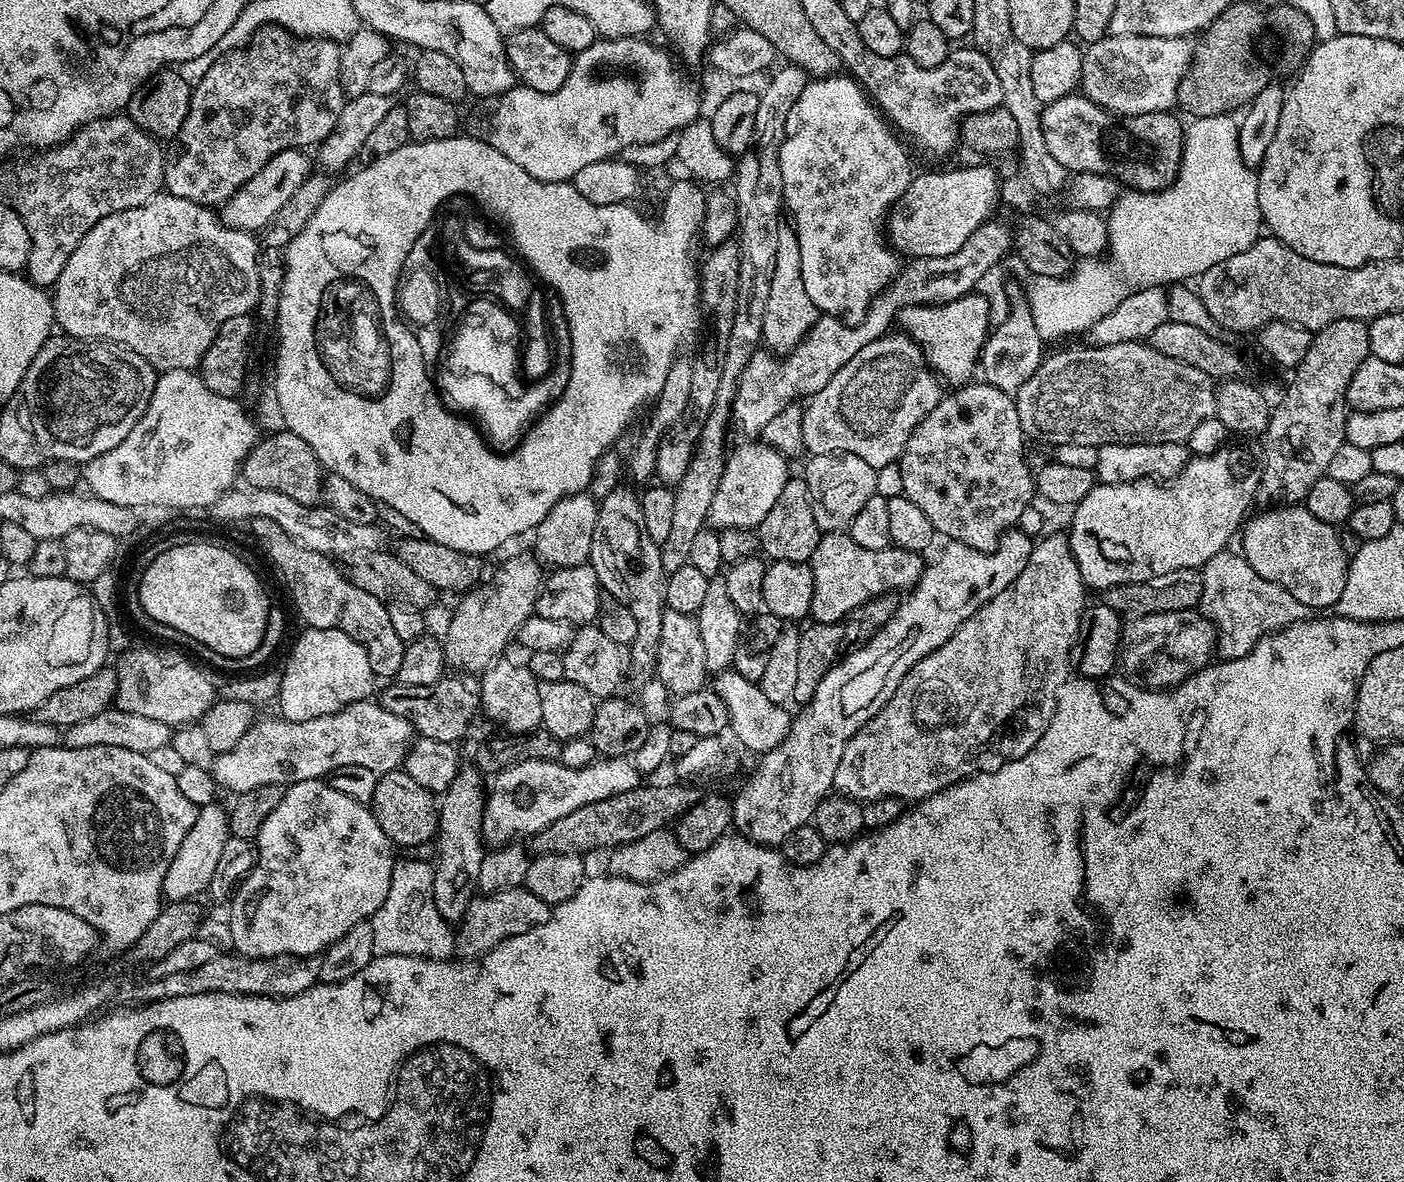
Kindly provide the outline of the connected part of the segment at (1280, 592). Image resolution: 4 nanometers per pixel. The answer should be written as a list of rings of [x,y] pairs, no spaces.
[[[1232,550],[1219,552],[1200,571],[1203,592],[1198,610],[1219,634],[1216,654],[1220,660],[1245,657],[1263,636],[1268,636],[1286,625],[1296,624],[1311,615],[1312,610],[1298,602],[1285,587],[1262,578],[1245,562],[1243,555],[1234,554]]]

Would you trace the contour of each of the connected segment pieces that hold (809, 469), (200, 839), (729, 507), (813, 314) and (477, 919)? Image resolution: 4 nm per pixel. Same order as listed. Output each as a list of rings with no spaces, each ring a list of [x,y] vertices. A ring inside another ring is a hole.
[[[827,452],[811,455],[808,460],[802,475],[810,490],[814,522],[818,522],[821,533],[845,531],[854,522],[854,514],[876,494],[877,469],[852,452]]]
[[[220,802],[199,805],[196,809],[194,826],[186,830],[186,838],[182,838],[182,846],[178,846],[178,854],[166,866],[166,878],[162,878],[163,899],[196,900],[203,897],[210,886],[210,878],[214,878],[214,869],[218,866],[218,857],[226,846],[230,833],[228,830],[228,808]]]
[[[763,442],[744,443],[748,444],[740,444],[733,452],[731,449],[727,453],[724,461],[724,473],[718,482],[718,490],[714,490],[712,505],[708,511],[708,524],[717,530],[726,528],[759,529],[762,518],[766,518],[766,514],[770,514],[770,509],[778,499],[778,494],[782,494],[782,486],[786,486],[790,475],[789,461],[784,453],[777,452],[776,449]]]
[[[790,226],[778,230],[778,255],[774,261],[774,278],[770,278],[770,298],[762,321],[762,344],[767,351],[783,358],[793,352],[805,334],[816,325],[818,313],[814,302],[802,286],[802,257],[798,251],[796,231]]]
[[[523,886],[477,895],[470,900],[464,919],[458,924],[459,955],[464,958],[479,958],[491,948],[498,947],[503,940],[545,924],[552,909],[553,905],[542,902],[542,898],[530,894]]]

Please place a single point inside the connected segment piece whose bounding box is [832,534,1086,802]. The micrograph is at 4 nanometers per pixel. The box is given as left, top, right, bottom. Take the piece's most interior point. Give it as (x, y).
(986, 695)

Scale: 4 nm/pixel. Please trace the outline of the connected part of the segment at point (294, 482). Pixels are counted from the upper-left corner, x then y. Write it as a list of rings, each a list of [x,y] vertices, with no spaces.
[[[279,430],[273,436],[257,439],[250,454],[244,459],[242,480],[247,487],[262,490],[278,490],[278,494],[286,494],[294,498],[294,502],[303,504],[320,504],[325,473],[322,471],[320,460],[298,438],[298,434],[287,430]]]

